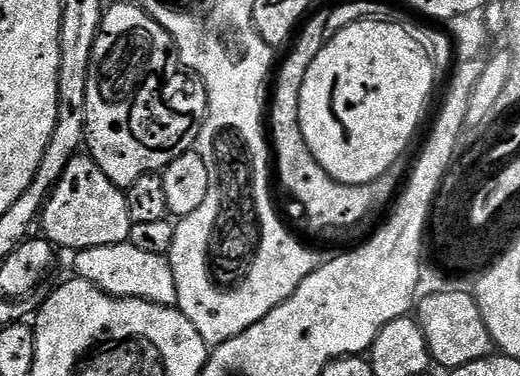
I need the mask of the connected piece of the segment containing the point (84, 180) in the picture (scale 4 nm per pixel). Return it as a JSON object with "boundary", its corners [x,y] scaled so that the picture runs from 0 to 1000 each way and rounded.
{"boundary":[[[160,404],[133,426],[125,457],[117,457],[117,479],[90,519],[90,535],[83,540],[79,561],[79,601],[81,590],[81,630],[88,633],[100,657],[123,654],[125,662],[137,665],[135,670],[194,660],[202,649],[233,649],[244,641],[254,596],[248,585],[242,513],[231,497],[217,492],[210,468],[202,468],[202,457],[194,457],[190,439]]]}

